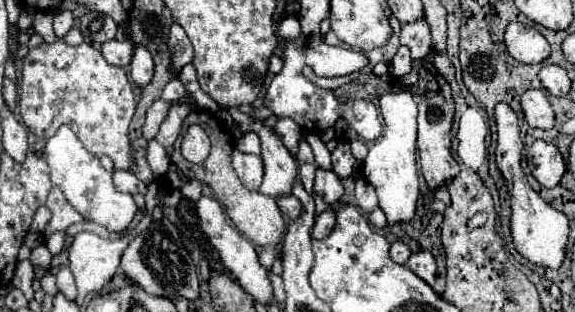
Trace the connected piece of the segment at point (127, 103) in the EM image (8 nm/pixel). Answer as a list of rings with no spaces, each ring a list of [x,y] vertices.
[[[63,39],[55,43],[41,43],[39,47],[31,49],[23,59],[19,109],[25,125],[39,139],[49,139],[55,135],[55,131],[61,125],[69,125],[89,153],[93,153],[95,157],[99,157],[99,153],[109,155],[113,159],[115,171],[131,171],[135,161],[133,161],[131,143],[129,143],[129,123],[133,119],[135,107],[137,107],[135,95],[125,69],[109,65],[103,59],[101,51],[93,49],[89,43],[81,43],[77,47],[67,45]]]

